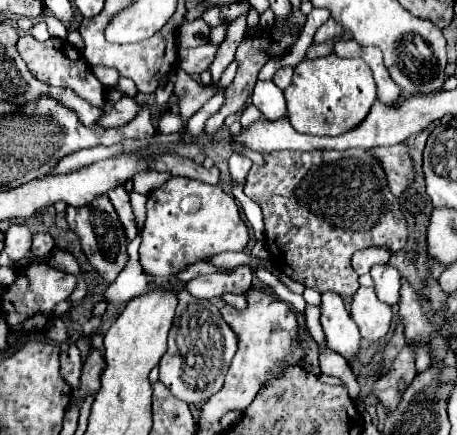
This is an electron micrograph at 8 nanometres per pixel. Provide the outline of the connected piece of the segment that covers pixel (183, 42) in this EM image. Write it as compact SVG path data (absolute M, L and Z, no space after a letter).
M195 20L195 22L181 24L181 28L177 32L177 42L179 42L181 48L209 44L209 30L211 30L211 26L205 20Z

